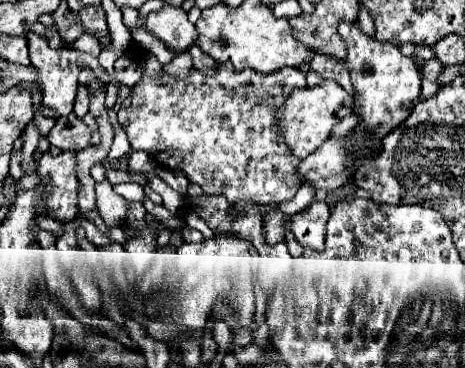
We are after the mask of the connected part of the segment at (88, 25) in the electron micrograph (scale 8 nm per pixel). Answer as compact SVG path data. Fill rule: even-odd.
M88 6L88 10L82 10L82 12L76 12L78 16L78 22L84 24L86 32L104 32L108 34L108 26L106 26L106 16L104 16L104 10L102 6Z

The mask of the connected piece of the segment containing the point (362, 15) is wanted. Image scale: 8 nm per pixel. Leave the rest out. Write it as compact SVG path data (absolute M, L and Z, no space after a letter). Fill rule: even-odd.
M361 3L360 12L358 17L360 29L368 36L375 37L375 26L372 17L370 16L367 8Z

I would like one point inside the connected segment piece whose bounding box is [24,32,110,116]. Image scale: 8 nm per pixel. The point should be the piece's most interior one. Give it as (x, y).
(59, 69)

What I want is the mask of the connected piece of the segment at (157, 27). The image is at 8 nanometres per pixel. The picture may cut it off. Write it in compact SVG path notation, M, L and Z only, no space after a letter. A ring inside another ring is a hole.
M164 6L158 12L150 12L146 18L146 30L162 40L172 52L188 50L198 38L194 24L186 18L186 12L176 6Z

